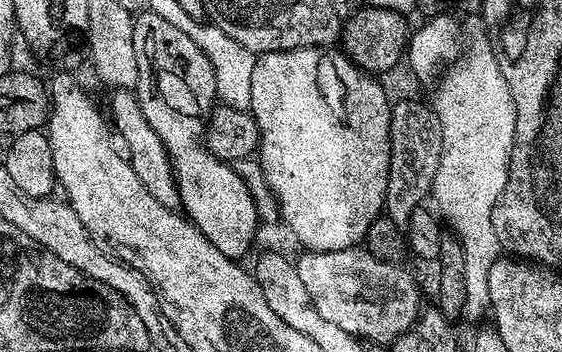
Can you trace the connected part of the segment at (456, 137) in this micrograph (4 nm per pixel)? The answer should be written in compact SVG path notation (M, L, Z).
M478 16L465 19L464 49L457 61L441 75L442 83L432 99L432 107L442 129L442 155L432 198L438 201L437 213L444 219L445 225L457 236L460 244L464 244L466 295L461 317L470 322L487 317L490 309L488 272L492 272L492 264L496 264L500 256L496 228L492 228L492 212L508 180L510 153L516 132L512 92L508 92L508 84L500 72L487 23L481 20Z

